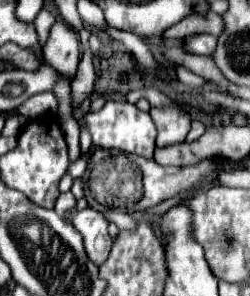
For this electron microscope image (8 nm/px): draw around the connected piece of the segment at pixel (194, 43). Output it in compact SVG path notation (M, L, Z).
M200 34L200 36L192 38L190 42L186 42L188 52L204 54L204 56L212 56L214 46L216 46L216 36L212 36L212 34Z

